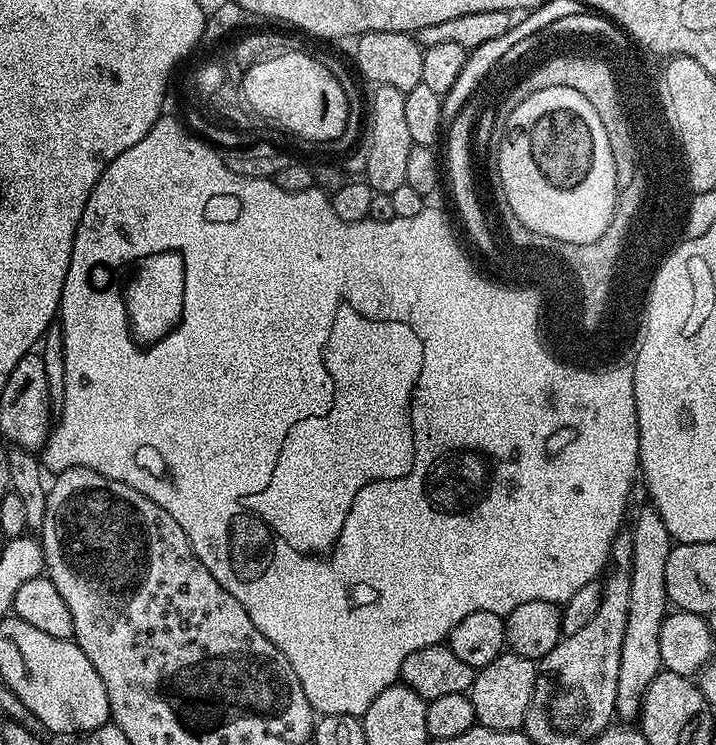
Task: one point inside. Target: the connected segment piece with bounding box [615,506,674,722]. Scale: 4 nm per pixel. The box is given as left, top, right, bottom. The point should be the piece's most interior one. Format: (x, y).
(640, 661)

